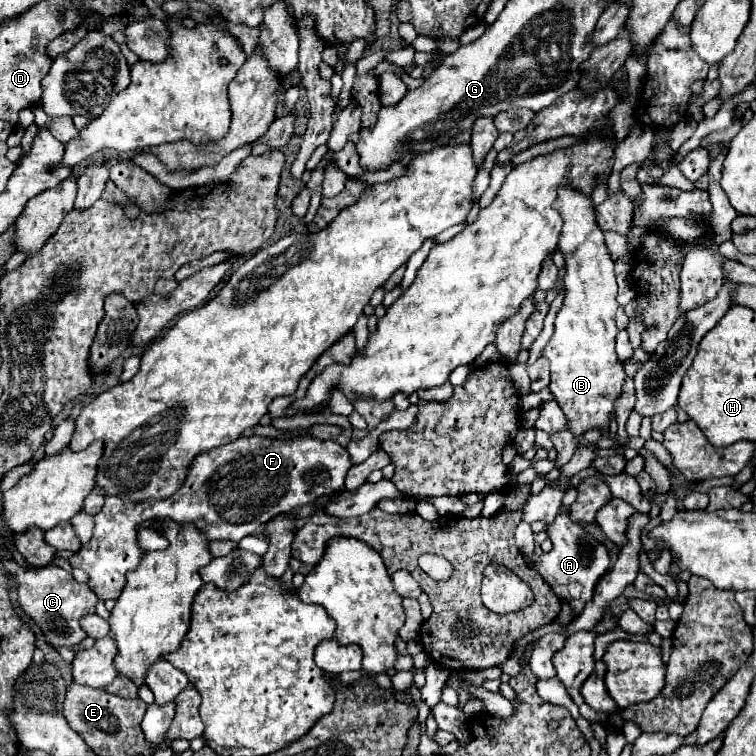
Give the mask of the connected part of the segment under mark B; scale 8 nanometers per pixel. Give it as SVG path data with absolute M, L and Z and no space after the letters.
M565 187L565 189L559 189L555 209L563 217L559 249L565 255L565 269L567 269L565 281L563 281L565 283L565 301L557 313L555 331L553 331L549 345L543 351L543 357L547 357L551 361L549 389L553 393L553 399L559 403L561 411L565 413L567 429L573 433L573 437L579 445L581 437L591 429L599 429L603 433L609 431L609 425L615 419L615 401L623 393L625 371L615 353L615 337L617 337L615 311L619 307L619 303L615 301L617 283L615 283L615 273L613 273L613 261L609 261L609 251L605 249L603 233L601 233L601 229L597 229L597 223L595 223L595 211L593 211L591 199L577 193L575 189Z

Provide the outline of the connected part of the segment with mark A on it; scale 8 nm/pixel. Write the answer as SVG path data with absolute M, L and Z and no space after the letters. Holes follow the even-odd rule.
M567 513L557 515L557 521L547 527L547 535L553 541L553 549L539 556L533 554L532 560L528 560L527 564L549 583L549 587L561 601L571 605L571 611L573 611L571 619L575 619L581 615L583 607L593 599L593 591L599 579L609 571L609 555L607 555L607 549L599 545L589 533L585 533L581 525L573 525ZM573 587L579 587L581 591L577 599L575 599L575 593L571 591Z

